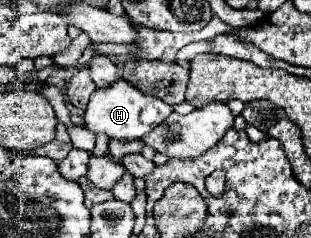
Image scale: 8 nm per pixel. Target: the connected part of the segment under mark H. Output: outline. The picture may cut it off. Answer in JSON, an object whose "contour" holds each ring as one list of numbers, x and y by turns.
{"contour":[[120,79,112,87,96,89,96,93,90,97,84,119,86,119,86,129,94,135,104,133,108,139,132,141,132,139,142,139,156,125,160,125,170,113,172,113,172,107,168,103,156,97,148,97,142,91,138,91,134,85,130,85,128,81]]}

